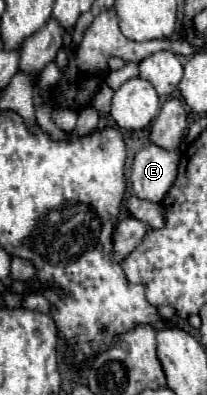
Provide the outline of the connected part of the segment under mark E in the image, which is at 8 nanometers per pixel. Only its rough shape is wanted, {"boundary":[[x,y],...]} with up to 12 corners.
{"boundary":[[154,143],[130,167],[132,193],[162,203],[180,151]]}

